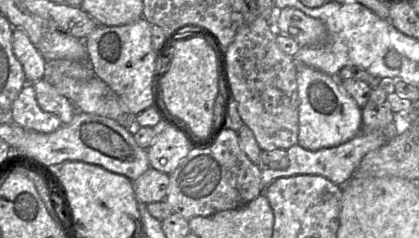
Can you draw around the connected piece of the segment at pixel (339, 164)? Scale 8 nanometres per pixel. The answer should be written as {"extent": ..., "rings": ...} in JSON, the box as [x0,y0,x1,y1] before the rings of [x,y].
{"extent":[261,132,389,194],"rings":[[[360,132],[351,140],[331,148],[310,151],[298,144],[287,149],[289,166],[283,170],[261,168],[263,194],[274,180],[295,175],[319,175],[338,186],[344,186],[356,173],[362,158],[370,151],[385,145],[389,140],[381,132]]]}

